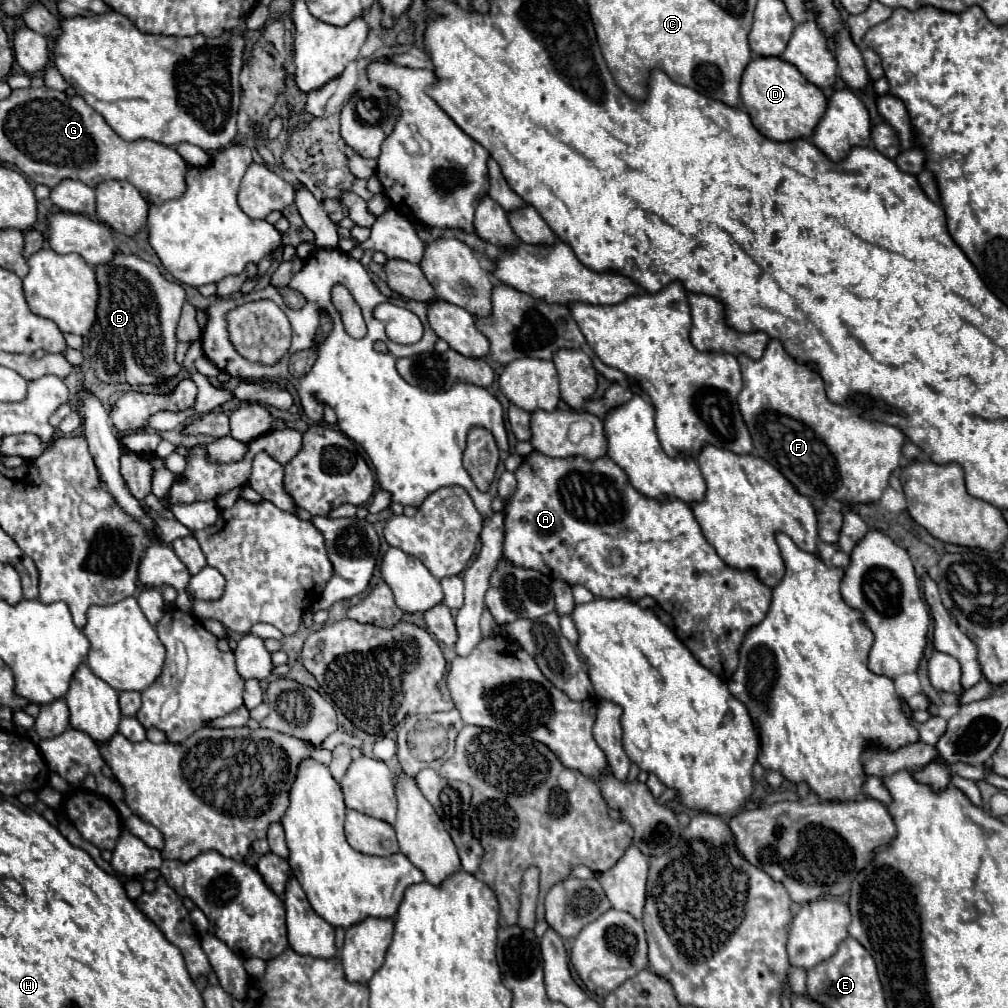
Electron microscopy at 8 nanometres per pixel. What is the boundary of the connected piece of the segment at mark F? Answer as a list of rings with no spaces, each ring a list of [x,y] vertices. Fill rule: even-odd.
[[[779,339],[769,341],[761,359],[753,361],[747,355],[737,355],[737,361],[743,373],[743,389],[737,403],[743,421],[751,433],[755,453],[759,457],[779,469],[797,487],[797,491],[809,499],[857,503],[881,499],[883,489],[889,485],[889,475],[899,467],[901,447],[905,443],[905,435],[901,429],[863,419],[861,403],[831,403],[825,395],[825,387],[821,375],[817,373],[817,367],[813,363],[799,363],[797,359],[793,359]]]

